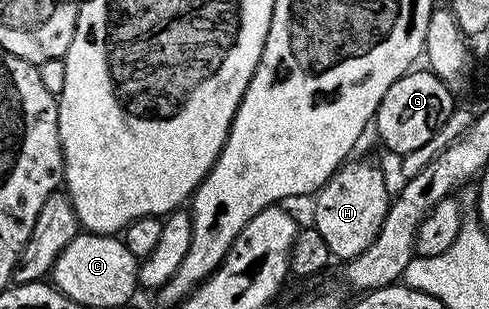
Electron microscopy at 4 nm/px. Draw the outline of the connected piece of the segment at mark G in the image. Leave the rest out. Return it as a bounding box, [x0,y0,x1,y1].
[373,68,457,155]

